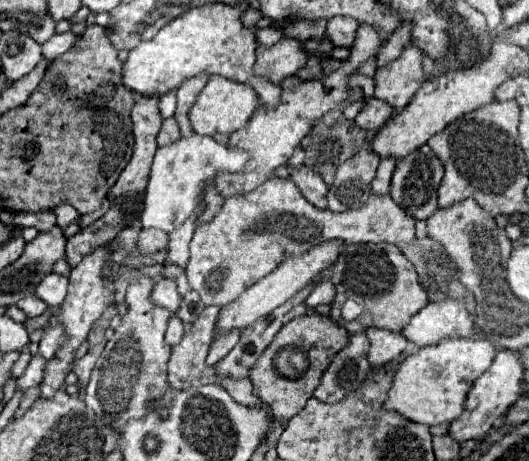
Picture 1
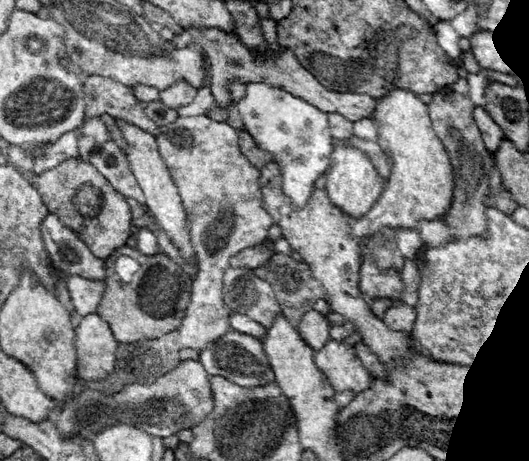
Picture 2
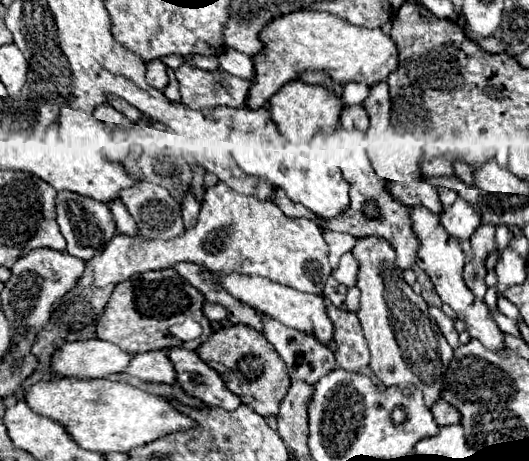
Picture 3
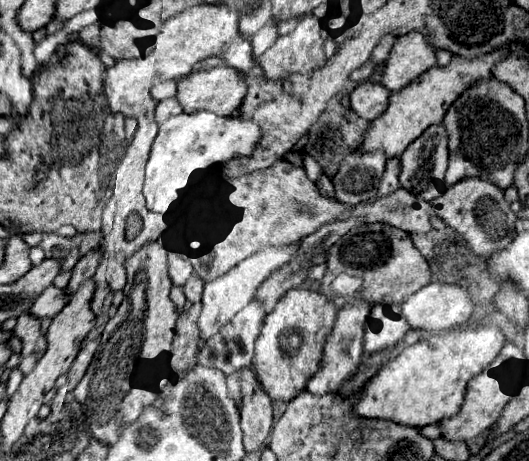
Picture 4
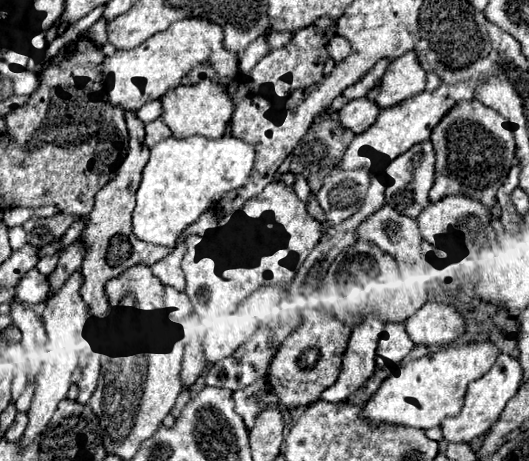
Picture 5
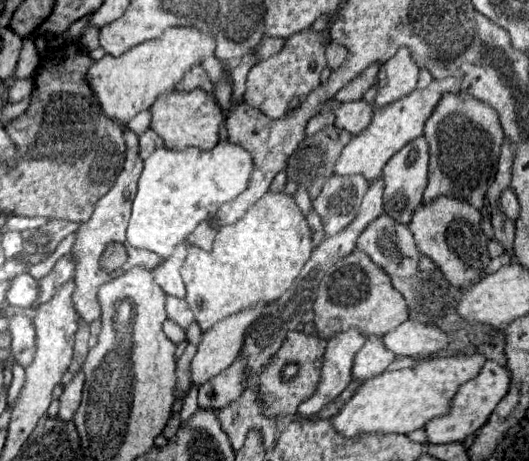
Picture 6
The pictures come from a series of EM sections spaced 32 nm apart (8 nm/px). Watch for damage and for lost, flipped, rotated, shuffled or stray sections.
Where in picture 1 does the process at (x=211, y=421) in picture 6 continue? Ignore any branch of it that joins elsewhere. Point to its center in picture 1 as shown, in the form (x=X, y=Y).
(x=208, y=433)

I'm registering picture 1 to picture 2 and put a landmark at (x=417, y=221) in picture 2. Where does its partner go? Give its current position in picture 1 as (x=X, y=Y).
(x=244, y=36)

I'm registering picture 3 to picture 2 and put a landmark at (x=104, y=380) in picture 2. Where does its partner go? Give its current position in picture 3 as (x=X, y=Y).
(x=49, y=351)

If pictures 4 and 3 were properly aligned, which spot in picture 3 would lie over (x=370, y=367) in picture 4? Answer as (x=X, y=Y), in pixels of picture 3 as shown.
(x=173, y=394)

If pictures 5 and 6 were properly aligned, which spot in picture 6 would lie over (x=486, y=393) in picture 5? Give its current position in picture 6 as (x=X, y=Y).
(x=478, y=394)

